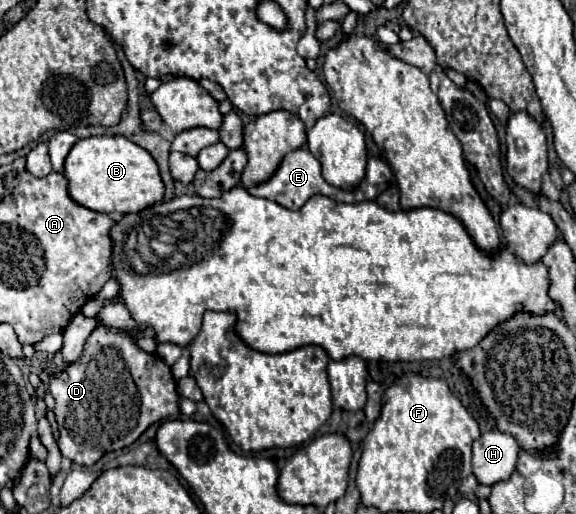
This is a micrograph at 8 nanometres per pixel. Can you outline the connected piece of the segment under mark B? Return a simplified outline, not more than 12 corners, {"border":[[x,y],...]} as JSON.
{"border":[[126,136],[78,140],[70,198],[132,214],[162,200],[154,158]]}

